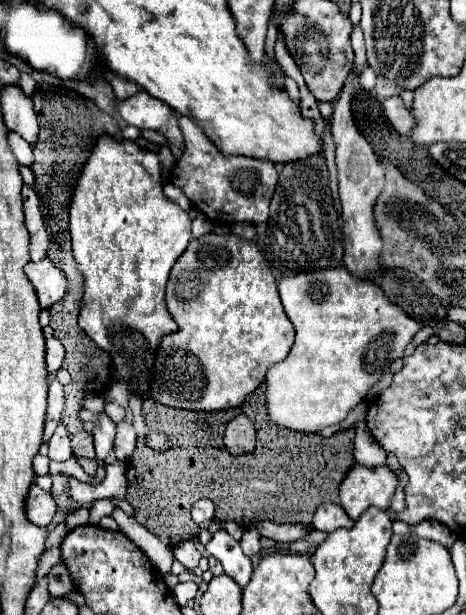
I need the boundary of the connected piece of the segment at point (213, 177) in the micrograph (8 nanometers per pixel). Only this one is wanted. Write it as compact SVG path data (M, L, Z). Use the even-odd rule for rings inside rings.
M180 116L178 126L182 130L186 150L174 166L170 182L178 186L188 196L188 200L212 222L266 222L268 204L278 182L278 172L274 164L270 160L260 160L252 156L224 156L204 134L204 130L198 128L188 116Z

